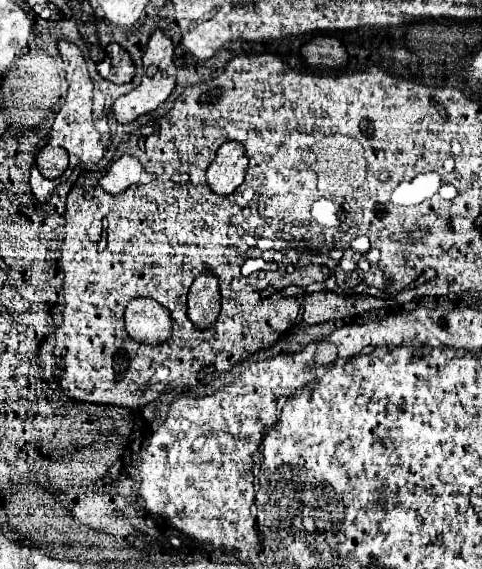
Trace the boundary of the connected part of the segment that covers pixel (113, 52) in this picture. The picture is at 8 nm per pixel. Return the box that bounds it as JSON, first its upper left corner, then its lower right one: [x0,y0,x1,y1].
[96,43,134,83]

